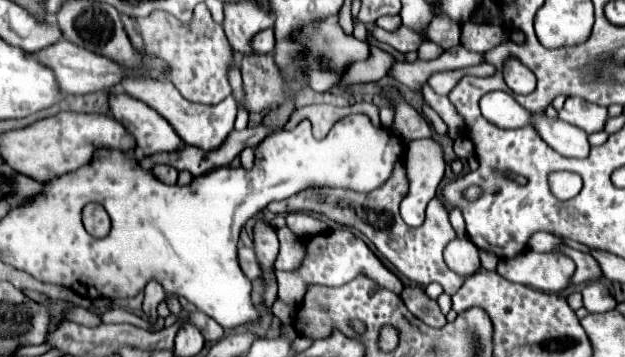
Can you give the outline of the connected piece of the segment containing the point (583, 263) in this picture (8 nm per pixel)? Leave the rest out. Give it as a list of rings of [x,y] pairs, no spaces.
[[[559,246],[559,248],[555,248],[555,250],[567,254],[567,256],[577,264],[577,270],[575,270],[575,274],[573,274],[573,284],[575,284],[575,286],[583,286],[583,284],[587,284],[587,282],[591,282],[591,280],[603,278],[601,268],[599,268],[599,262],[597,262],[591,254],[583,254],[583,252],[573,250],[573,248],[569,248],[569,246]]]

